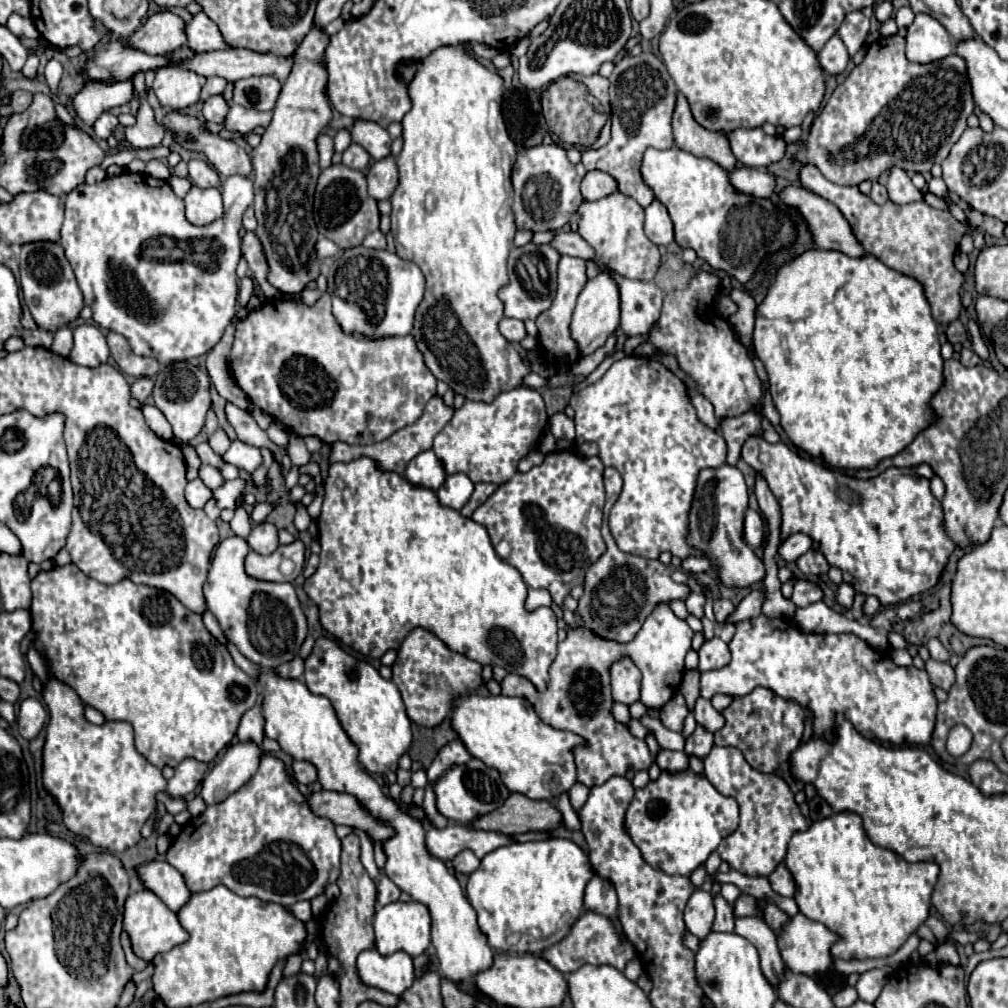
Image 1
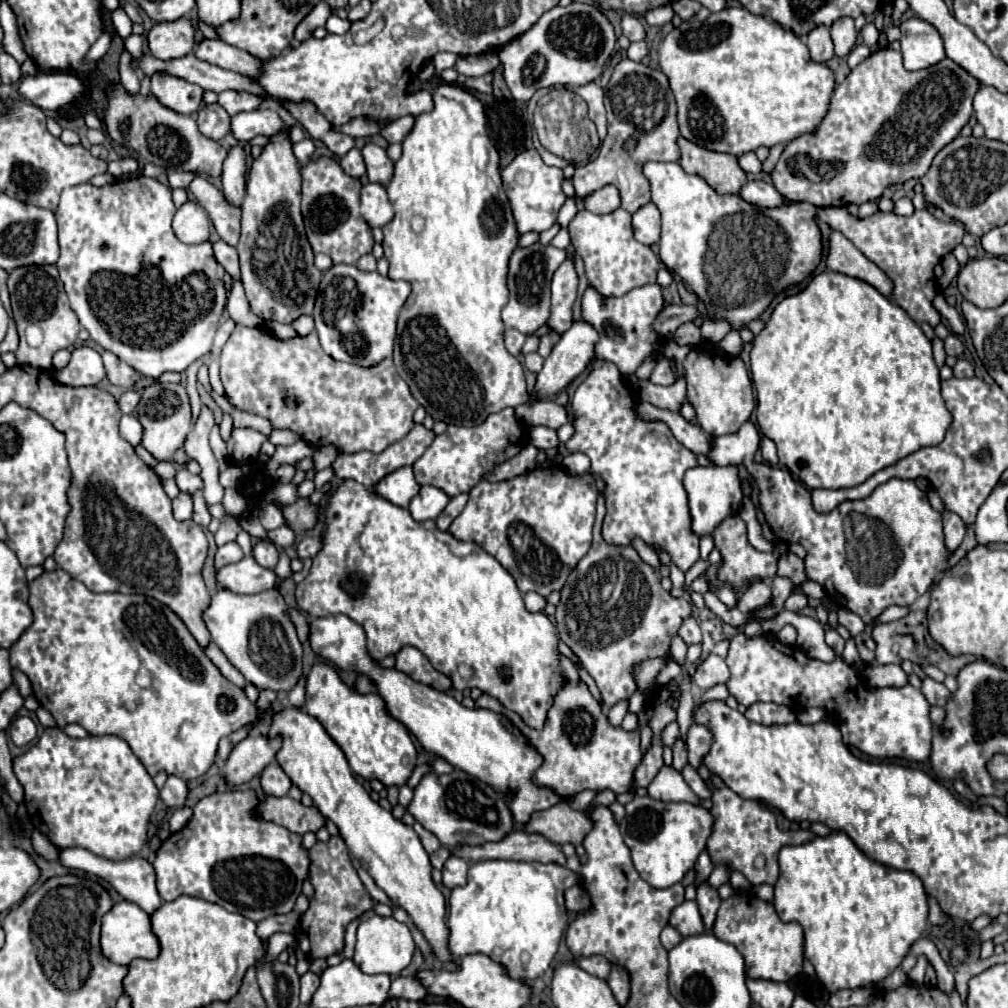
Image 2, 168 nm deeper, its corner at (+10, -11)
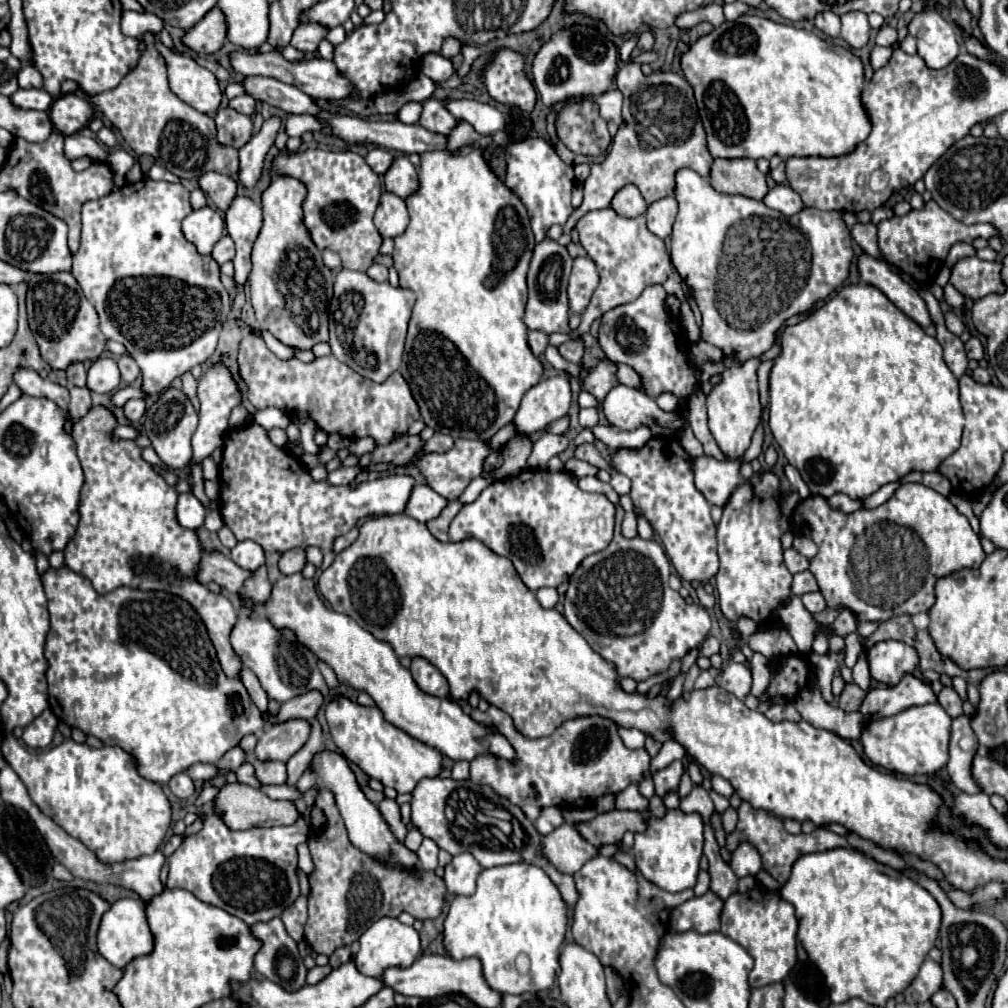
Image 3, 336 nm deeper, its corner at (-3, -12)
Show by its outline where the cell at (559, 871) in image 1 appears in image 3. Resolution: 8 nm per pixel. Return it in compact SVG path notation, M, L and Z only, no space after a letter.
M510 863L510 865L500 865L500 867L490 867L490 869L484 869L480 875L478 875L478 887L476 887L476 893L466 897L466 895L456 895L450 903L450 913L444 921L444 945L446 949L450 951L450 955L454 959L466 959L466 957L478 957L482 961L482 967L484 967L484 977L488 981L488 985L500 993L510 993L510 995L520 995L520 993L536 993L536 991L542 991L542 989L550 989L556 981L556 973L558 973L558 953L560 953L560 947L564 943L564 937L566 937L566 929L568 929L568 905L566 901L562 901L562 895L558 893L558 887L550 881L548 873L534 865L534 863Z

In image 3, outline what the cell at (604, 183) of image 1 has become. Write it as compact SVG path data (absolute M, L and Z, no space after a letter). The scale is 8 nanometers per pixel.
M626 185L626 187L622 187L622 189L614 195L610 207L612 207L620 217L638 217L638 215L642 215L642 213L646 211L648 205L644 203L640 191L638 191L634 185Z

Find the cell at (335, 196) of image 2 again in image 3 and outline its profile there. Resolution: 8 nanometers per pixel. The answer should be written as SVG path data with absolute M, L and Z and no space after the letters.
M306 149L292 153L290 157L276 157L274 169L278 175L286 173L306 183L308 195L304 201L304 223L316 247L320 251L336 251L344 269L366 271L380 253L382 235L372 223L380 199L380 179L366 165L364 157L352 151Z

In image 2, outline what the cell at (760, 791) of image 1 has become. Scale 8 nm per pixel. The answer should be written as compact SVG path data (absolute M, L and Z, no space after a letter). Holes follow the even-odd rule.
M713 776L713 786L709 786L713 792L713 828L711 836L707 840L707 852L711 854L713 864L729 864L733 870L745 874L745 878L753 884L775 884L779 878L779 864L777 864L777 854L783 846L795 846L795 844L805 844L815 838L811 830L799 830L799 832L781 832L775 822L775 814L763 806L757 800L743 800L739 798L733 790L725 788L717 776ZM763 854L767 858L767 864L759 870L753 866L755 858Z

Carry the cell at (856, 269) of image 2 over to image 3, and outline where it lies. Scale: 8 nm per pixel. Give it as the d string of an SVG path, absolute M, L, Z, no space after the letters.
M862 253L858 257L858 273L860 281L878 287L900 311L904 311L920 327L926 329L932 323L924 299L910 283L906 283L898 273L894 273L884 259L876 259L868 253Z

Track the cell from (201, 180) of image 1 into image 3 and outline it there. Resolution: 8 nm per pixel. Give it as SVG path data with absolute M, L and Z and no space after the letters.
M238 195L230 203L226 211L226 227L228 235L236 243L236 257L234 257L234 269L236 269L236 283L244 285L248 281L252 263L250 263L250 251L258 237L258 231L262 227L262 207L254 203L250 197Z

